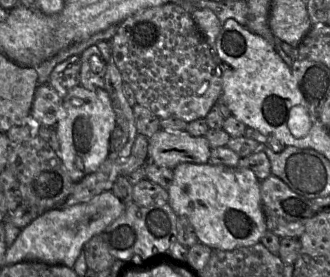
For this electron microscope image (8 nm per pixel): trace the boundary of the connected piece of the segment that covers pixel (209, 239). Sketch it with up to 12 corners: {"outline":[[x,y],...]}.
{"outline":[[181,163],[168,204],[213,250],[260,242],[247,168]]}

